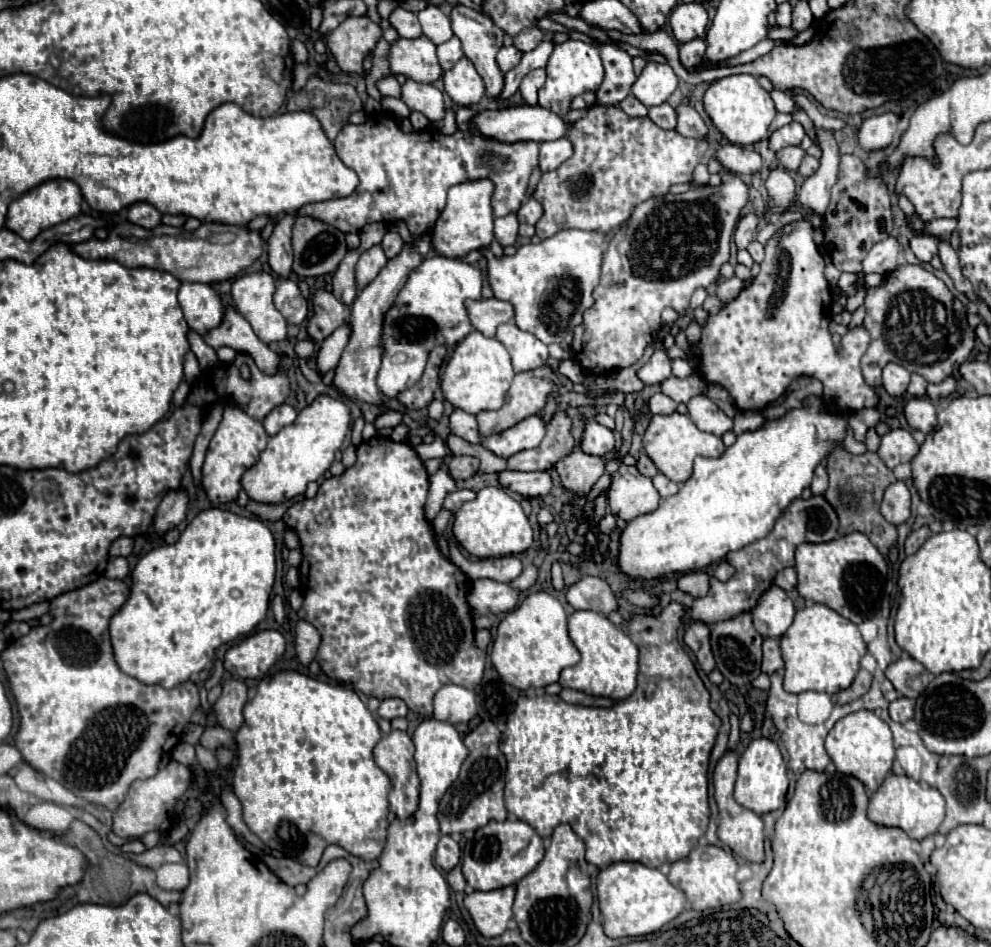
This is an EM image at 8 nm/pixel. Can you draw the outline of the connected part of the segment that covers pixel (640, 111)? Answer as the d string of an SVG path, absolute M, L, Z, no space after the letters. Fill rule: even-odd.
M632 93L620 103L620 109L622 109L624 113L628 113L630 117L644 117L644 115L648 115L648 109L646 109Z

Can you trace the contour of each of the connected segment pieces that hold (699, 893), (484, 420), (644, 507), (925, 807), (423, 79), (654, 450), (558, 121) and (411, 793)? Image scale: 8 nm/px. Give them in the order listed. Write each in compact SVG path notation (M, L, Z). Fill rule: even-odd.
M698 845L690 851L688 857L670 865L668 881L686 893L692 909L696 911L720 909L740 899L740 883L736 881L736 869L738 869L738 863L732 853L712 845L706 845L706 847Z
M546 365L526 373L518 373L512 381L504 405L498 411L478 413L476 417L478 427L496 427L498 433L508 427L514 427L516 423L530 415L540 413L542 407L546 405L546 397L558 391L560 383L556 381L558 381L556 373Z
M620 465L612 475L608 489L608 505L612 513L624 521L632 521L638 515L650 513L658 507L660 495L652 485L652 479L644 477L636 467Z
M890 773L882 785L872 793L870 805L868 805L868 817L874 823L890 825L890 827L902 827L912 839L922 841L928 835L934 835L944 821L944 797L938 789L914 781L906 775L894 775Z
M424 35L416 39L396 39L388 51L388 63L392 75L406 75L418 83L434 83L442 75L436 45Z
M674 411L672 415L652 415L650 423L646 427L646 433L642 437L642 447L644 447L646 455L652 459L652 463L658 467L658 471L676 483L684 483L690 477L692 461L696 455L720 457L726 449L720 437L700 431L690 421L688 415L680 415L678 411Z
M516 105L516 107L506 107L506 109L496 109L496 111L482 111L478 113L472 123L480 129L482 135L486 137L494 137L506 143L516 143L516 141L554 141L560 139L568 133L568 129L572 127L572 123L566 123L560 115L556 115L554 111L540 107L540 105Z
M390 731L382 735L378 745L374 747L374 761L376 765L390 777L392 789L388 793L390 811L396 813L396 817L410 817L418 807L420 797L420 779L416 775L416 763L414 763L414 743L408 737L406 731Z

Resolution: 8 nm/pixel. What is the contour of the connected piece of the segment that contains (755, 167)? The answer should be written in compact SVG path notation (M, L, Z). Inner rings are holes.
M728 143L718 149L716 159L724 165L724 169L738 175L754 175L762 169L762 157L752 147Z

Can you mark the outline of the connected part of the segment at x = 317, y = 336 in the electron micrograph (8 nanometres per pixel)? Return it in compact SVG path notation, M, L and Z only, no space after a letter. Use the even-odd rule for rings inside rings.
M318 289L312 295L312 311L314 311L314 315L308 319L308 337L314 343L324 341L350 315L350 307L346 303L338 301L326 289Z

